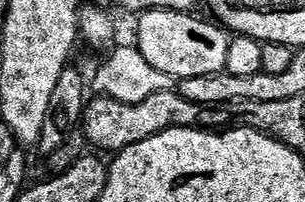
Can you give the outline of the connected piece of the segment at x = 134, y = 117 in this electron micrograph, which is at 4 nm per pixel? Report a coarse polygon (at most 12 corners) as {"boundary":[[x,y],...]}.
{"boundary":[[174,89],[141,103],[95,96],[89,145],[118,152],[166,130],[198,127],[201,107]]}

